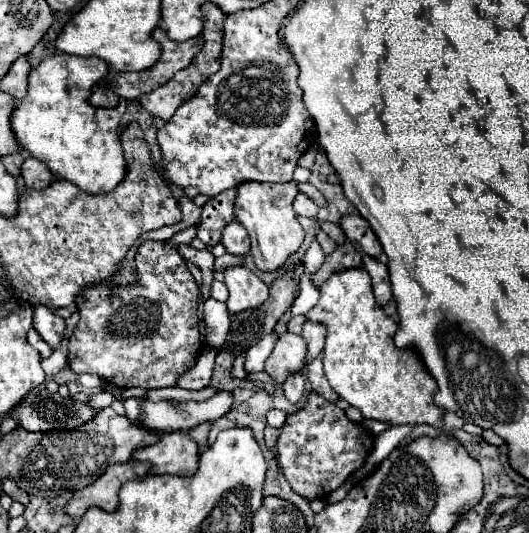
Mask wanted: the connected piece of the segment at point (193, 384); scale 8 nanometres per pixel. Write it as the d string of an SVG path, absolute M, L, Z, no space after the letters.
M207 347L205 353L199 357L197 365L193 369L189 369L187 373L183 373L183 377L179 377L177 387L183 387L183 389L203 389L203 387L207 387L211 373L213 373L213 367L215 367L215 355L217 355L217 349Z

